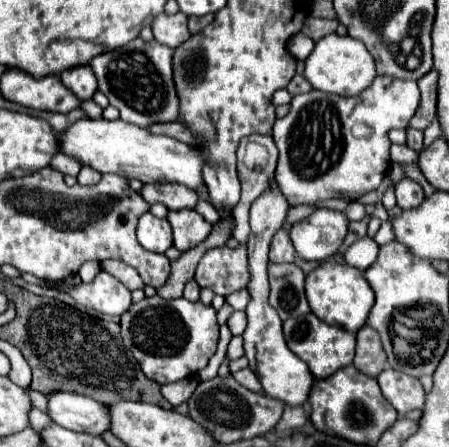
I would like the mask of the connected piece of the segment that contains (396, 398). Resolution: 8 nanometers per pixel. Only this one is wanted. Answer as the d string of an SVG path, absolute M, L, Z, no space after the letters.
M385 368L377 376L377 382L381 386L383 396L399 412L399 416L403 416L409 410L423 408L425 392L423 392L423 386L417 378L405 376L403 372L397 372L393 368Z

